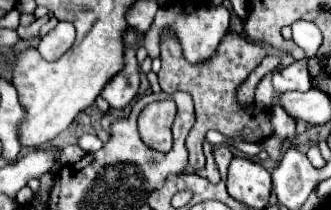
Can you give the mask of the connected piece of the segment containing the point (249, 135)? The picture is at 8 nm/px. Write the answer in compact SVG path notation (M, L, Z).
M166 29L160 37L160 59L162 59L162 69L158 71L160 87L164 93L174 93L174 91L188 91L194 99L196 107L196 123L192 131L186 137L186 149L190 153L190 167L202 169L206 163L204 151L202 151L202 141L206 131L214 129L220 131L226 137L232 139L244 139L248 143L258 143L274 133L270 125L270 109L250 105L244 107L236 101L236 91L238 87L246 81L246 77L260 65L260 61L266 57L266 49L258 43L252 43L232 31L224 35L224 41L220 41L216 49L216 57L210 57L202 65L192 65L184 59L180 41L176 41L176 35Z

